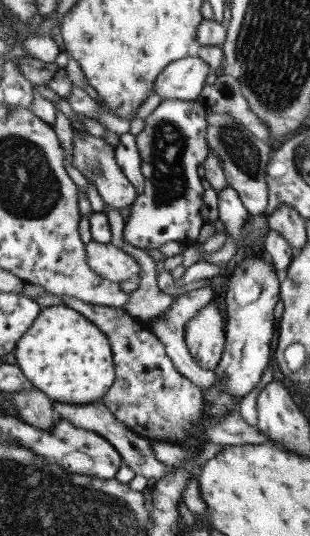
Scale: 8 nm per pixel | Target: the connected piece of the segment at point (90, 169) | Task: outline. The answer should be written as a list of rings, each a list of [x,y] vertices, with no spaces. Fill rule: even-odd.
[[[73,133],[73,164],[74,167],[81,171],[85,178],[90,179],[99,196],[106,204],[104,213],[107,214],[109,209],[116,209],[120,212],[121,208],[133,205],[136,202],[137,189],[131,180],[125,176],[125,171],[119,166],[117,162],[115,147],[107,140],[92,135],[83,135],[77,137],[77,133]]]

